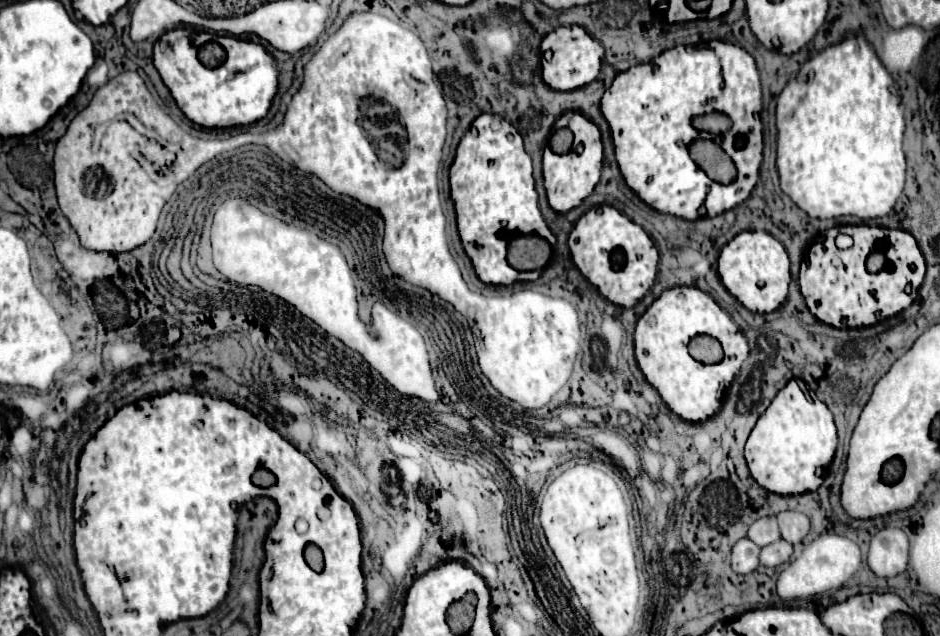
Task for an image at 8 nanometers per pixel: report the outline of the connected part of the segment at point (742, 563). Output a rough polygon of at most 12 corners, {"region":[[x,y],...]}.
{"region":[[749,538],[733,548],[731,566],[749,574],[759,566],[759,546]]}

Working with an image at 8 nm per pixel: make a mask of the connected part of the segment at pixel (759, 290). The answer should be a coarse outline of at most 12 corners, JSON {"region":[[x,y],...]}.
{"region":[[741,232],[719,254],[723,286],[751,312],[777,310],[785,246]]}

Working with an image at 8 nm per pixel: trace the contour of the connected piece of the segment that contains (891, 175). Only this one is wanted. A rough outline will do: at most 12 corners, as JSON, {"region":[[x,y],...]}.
{"region":[[863,38],[777,98],[781,190],[879,218],[905,184],[897,82]]}

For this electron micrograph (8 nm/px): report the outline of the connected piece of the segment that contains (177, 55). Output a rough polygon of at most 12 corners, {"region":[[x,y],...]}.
{"region":[[175,28],[153,64],[205,128],[259,122],[279,88],[261,44],[231,36],[223,68],[197,58],[213,32]]}

